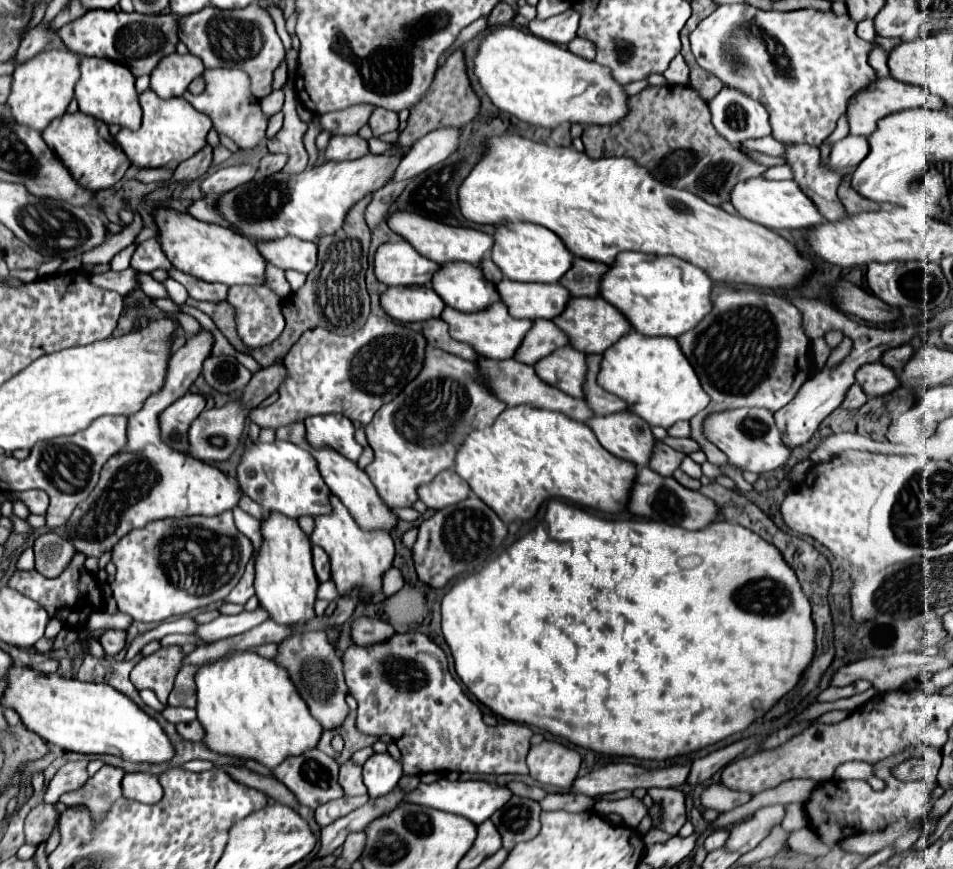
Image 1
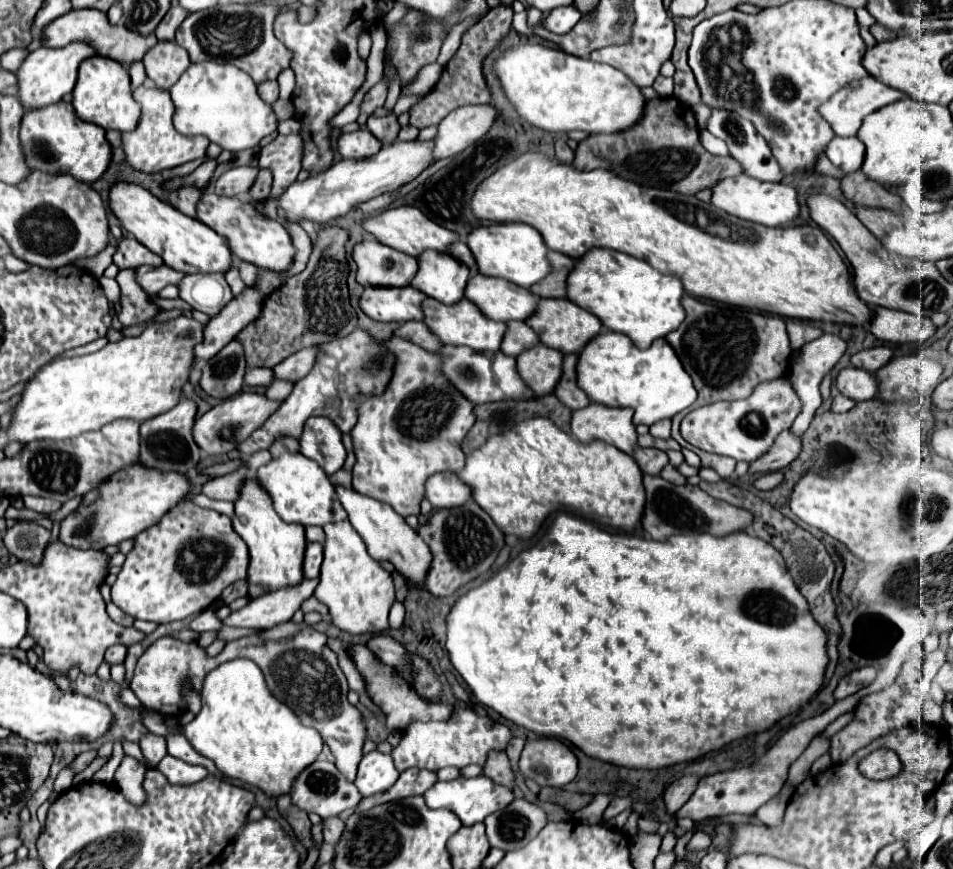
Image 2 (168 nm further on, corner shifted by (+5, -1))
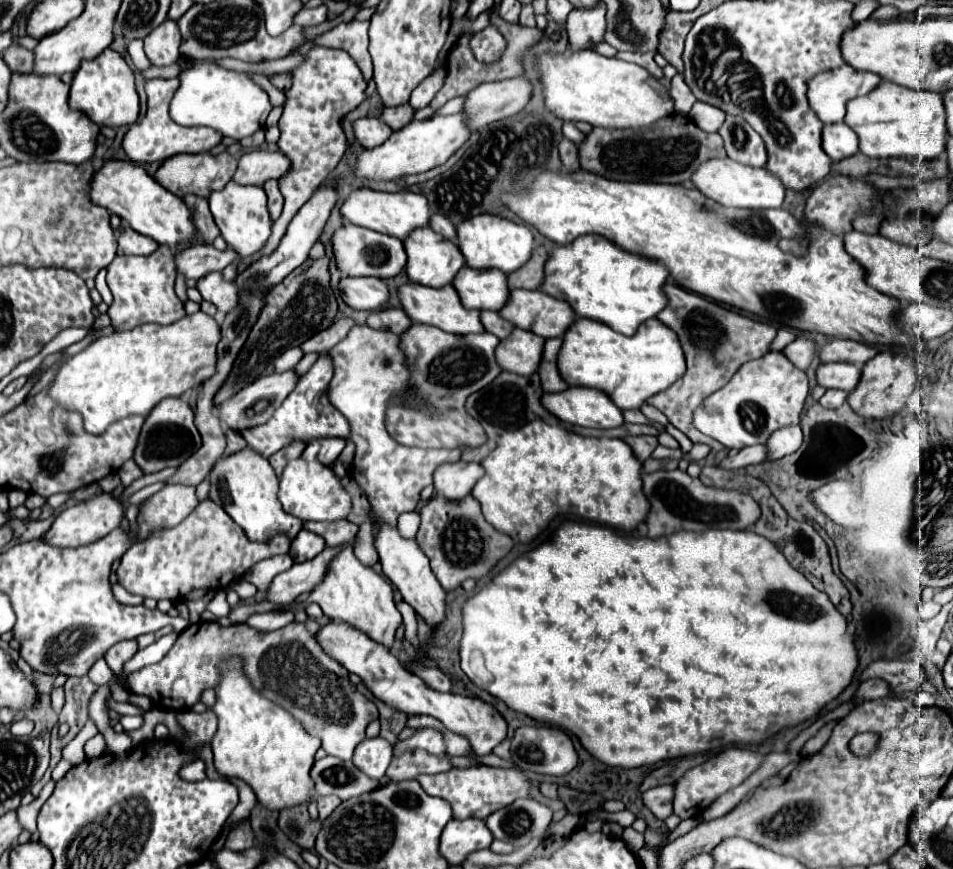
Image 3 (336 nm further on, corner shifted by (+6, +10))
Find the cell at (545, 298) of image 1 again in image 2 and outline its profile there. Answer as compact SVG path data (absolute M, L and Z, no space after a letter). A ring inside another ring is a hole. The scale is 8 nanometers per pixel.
M474 275L468 279L466 299L474 301L490 319L496 321L526 321L538 309L540 297L526 287L516 287L506 279Z

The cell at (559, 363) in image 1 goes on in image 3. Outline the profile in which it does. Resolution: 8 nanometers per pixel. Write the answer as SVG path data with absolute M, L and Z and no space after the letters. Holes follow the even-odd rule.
M513 328L513 332L497 346L495 352L497 364L501 364L501 368L507 372L519 372L519 376L531 376L537 372L543 342L545 340L533 332Z

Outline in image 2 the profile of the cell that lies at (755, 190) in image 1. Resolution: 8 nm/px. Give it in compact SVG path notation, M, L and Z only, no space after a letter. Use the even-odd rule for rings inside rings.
M746 173L730 179L722 179L714 189L712 189L712 205L718 209L742 217L752 223L760 223L766 227L784 227L792 223L800 215L800 205L798 205L798 195L796 189L788 183L766 183L748 177Z

